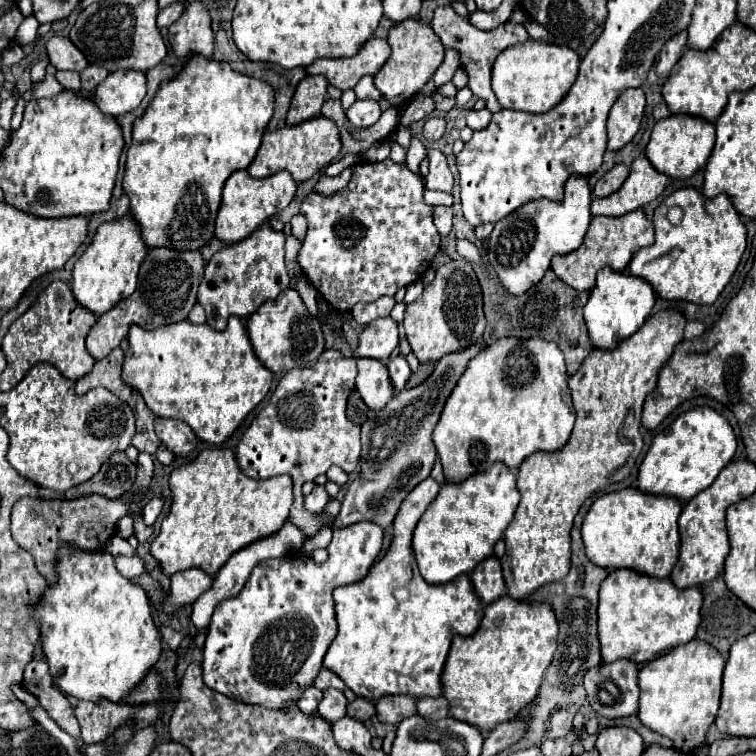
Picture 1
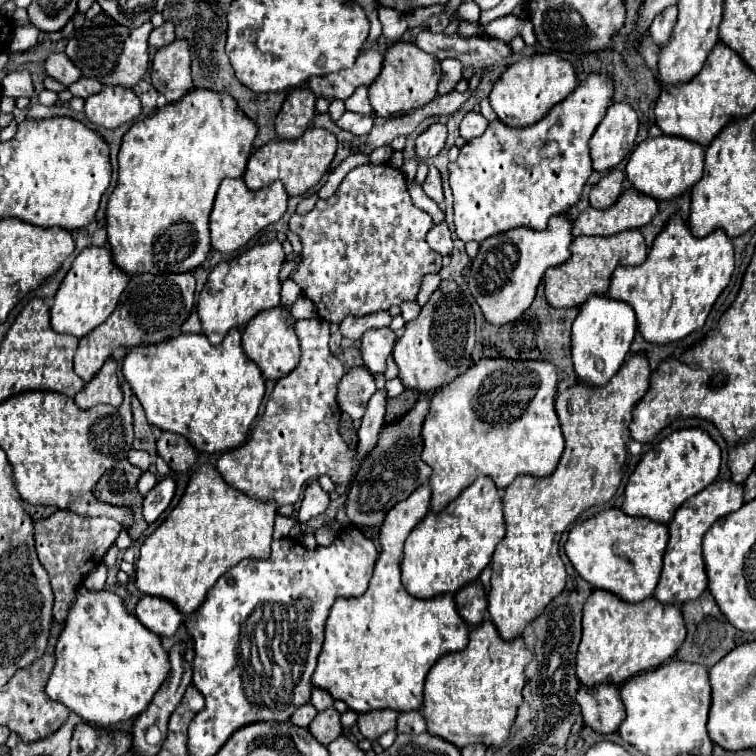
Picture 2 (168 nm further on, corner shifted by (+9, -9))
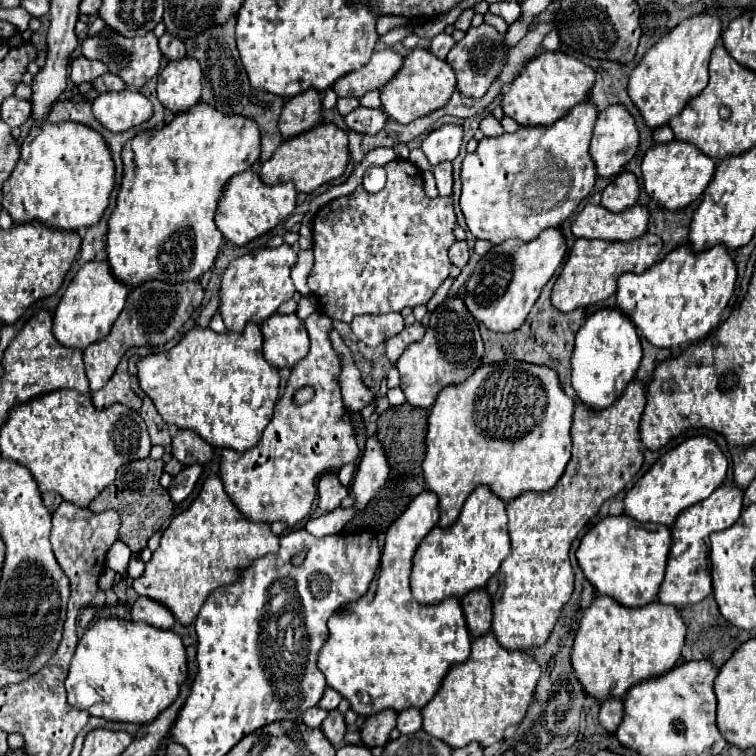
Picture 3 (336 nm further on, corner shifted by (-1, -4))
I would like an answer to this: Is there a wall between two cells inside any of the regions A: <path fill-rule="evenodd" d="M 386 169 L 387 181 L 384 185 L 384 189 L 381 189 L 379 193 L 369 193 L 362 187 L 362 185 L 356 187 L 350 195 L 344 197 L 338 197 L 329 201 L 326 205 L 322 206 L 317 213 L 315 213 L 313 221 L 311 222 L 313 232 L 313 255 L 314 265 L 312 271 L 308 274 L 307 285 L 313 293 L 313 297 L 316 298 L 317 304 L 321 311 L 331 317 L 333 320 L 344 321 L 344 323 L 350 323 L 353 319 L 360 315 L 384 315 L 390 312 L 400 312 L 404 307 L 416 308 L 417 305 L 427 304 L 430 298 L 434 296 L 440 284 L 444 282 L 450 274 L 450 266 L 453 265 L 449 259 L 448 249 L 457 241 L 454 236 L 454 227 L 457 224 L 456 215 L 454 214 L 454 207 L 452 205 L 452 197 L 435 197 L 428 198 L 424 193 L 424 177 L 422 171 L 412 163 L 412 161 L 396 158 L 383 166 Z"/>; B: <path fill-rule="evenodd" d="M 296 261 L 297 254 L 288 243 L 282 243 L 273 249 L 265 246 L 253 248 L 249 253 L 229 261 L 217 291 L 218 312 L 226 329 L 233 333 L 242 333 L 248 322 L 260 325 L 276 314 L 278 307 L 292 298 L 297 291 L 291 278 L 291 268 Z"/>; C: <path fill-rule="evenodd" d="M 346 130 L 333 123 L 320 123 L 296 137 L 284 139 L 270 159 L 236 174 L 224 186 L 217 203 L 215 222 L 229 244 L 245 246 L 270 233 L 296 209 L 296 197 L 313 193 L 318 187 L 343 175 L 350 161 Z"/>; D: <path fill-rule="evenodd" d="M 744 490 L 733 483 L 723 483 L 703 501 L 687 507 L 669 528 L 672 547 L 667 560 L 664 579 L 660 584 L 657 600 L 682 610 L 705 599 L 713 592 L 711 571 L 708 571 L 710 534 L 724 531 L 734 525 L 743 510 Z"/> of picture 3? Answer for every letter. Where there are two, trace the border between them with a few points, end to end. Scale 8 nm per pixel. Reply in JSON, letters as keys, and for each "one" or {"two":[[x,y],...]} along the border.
{"A":"one","B":"one","C":{"two":[[257,168],[259,177],[266,184],[270,185],[289,180],[300,195]]},"D":"one"}

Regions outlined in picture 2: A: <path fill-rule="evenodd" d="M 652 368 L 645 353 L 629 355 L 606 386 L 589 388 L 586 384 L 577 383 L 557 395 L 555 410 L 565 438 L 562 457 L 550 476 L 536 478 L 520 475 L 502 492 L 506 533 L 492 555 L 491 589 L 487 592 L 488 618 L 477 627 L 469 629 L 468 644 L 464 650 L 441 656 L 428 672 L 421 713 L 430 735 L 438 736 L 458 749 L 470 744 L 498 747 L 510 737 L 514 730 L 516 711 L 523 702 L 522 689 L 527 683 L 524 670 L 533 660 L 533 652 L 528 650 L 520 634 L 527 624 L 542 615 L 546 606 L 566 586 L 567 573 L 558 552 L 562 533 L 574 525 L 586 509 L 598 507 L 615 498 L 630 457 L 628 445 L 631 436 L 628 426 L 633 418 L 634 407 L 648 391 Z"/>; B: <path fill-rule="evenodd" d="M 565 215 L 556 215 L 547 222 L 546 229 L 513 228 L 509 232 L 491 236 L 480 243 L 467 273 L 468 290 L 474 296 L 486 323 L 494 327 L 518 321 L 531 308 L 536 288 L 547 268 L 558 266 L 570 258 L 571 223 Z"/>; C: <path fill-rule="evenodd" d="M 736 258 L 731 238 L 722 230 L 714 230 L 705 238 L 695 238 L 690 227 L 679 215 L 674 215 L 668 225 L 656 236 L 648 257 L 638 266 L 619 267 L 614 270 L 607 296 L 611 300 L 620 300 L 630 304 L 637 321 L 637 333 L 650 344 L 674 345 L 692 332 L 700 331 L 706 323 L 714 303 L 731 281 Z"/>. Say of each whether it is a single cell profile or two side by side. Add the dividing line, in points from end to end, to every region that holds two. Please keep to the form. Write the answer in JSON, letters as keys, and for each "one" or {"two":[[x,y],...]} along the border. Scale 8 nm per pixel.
{"A":{"two":[[488,617],[503,639],[508,640],[519,637]]},"B":"one","C":"one"}

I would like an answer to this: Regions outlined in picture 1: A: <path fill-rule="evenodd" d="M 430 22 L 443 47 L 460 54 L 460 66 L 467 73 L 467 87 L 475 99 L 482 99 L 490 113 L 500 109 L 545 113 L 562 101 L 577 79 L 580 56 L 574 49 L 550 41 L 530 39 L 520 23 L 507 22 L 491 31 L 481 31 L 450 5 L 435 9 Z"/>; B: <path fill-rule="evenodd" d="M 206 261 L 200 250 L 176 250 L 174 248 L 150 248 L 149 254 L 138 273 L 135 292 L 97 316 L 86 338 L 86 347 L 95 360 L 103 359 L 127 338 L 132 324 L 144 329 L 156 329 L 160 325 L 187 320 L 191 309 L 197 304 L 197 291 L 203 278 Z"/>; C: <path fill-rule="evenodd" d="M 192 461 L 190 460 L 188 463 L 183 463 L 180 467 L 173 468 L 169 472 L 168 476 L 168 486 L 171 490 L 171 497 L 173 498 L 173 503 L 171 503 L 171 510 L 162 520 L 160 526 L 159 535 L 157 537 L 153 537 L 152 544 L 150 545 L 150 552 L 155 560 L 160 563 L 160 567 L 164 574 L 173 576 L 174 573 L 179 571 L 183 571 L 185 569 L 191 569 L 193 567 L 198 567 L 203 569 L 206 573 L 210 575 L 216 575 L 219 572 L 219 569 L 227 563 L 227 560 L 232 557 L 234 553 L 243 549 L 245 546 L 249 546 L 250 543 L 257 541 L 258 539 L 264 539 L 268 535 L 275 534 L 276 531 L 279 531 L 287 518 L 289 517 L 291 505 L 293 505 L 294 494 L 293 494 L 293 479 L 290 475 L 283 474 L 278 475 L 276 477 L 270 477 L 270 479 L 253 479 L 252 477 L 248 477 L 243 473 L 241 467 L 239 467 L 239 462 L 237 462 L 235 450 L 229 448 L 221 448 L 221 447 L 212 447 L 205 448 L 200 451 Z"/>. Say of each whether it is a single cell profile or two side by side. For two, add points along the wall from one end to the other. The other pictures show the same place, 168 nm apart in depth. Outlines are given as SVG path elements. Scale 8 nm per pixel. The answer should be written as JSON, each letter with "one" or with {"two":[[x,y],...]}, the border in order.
{"A":{"two":[[529,37],[525,42],[516,42],[508,46],[491,67],[490,85],[502,107]]},"B":"one","C":"one"}

